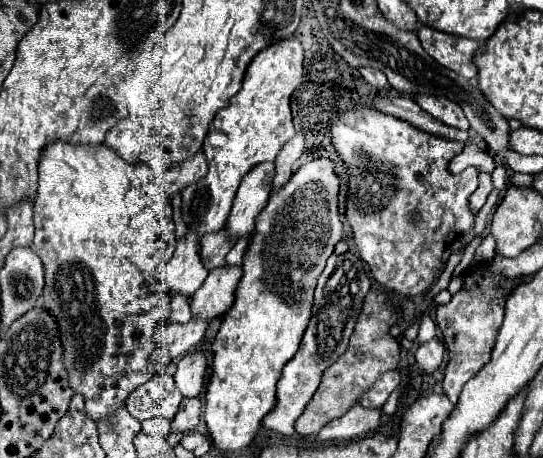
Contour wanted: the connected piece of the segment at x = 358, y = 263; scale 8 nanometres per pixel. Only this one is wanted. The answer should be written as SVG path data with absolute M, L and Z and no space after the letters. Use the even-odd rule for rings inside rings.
M331 254L327 260L325 270L319 276L315 298L313 298L313 314L309 318L307 330L303 334L299 352L285 364L281 372L281 380L277 382L277 402L275 408L263 418L263 426L269 430L275 430L283 436L293 436L293 424L303 414L305 406L313 398L315 390L319 388L321 374L325 368L329 368L347 348L349 336L357 322L357 312L361 312L363 298L367 296L371 288L369 276L367 276L367 264L351 254Z

